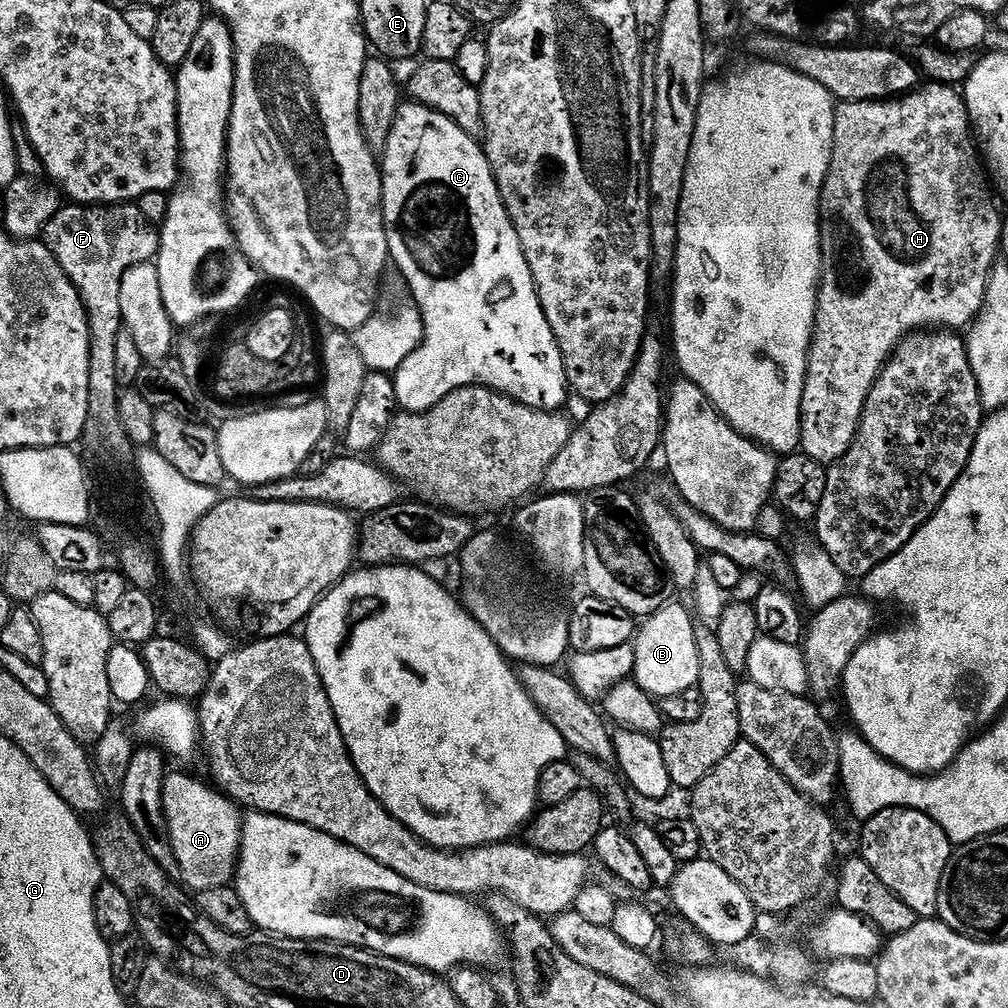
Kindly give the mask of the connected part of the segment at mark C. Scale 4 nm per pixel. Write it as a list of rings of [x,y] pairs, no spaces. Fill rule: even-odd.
[[[415,102],[401,103],[394,130],[390,130],[388,144],[382,153],[382,179],[384,182],[384,229],[388,239],[388,254],[395,269],[404,276],[412,301],[416,304],[418,319],[422,325],[422,339],[419,348],[413,348],[404,357],[401,364],[396,365],[394,381],[397,392],[397,405],[404,412],[428,412],[435,408],[439,400],[444,400],[449,394],[461,386],[483,386],[493,388],[495,392],[503,392],[511,396],[519,404],[531,408],[541,408],[544,412],[554,412],[563,409],[563,404],[570,397],[568,375],[562,362],[562,354],[558,342],[554,338],[554,330],[550,330],[550,322],[546,322],[546,314],[540,305],[536,293],[536,283],[530,274],[530,266],[526,262],[526,254],[522,250],[522,242],[516,233],[516,227],[508,217],[502,194],[496,185],[492,167],[488,161],[485,149],[480,148],[475,139],[467,136],[446,114],[435,112]]]

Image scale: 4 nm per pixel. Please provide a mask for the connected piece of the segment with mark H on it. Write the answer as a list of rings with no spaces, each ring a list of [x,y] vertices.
[[[928,87],[932,88],[899,98],[850,100],[836,105],[832,164],[828,167],[828,177],[820,195],[820,291],[816,293],[816,325],[812,328],[812,347],[808,350],[808,373],[804,379],[798,433],[799,447],[800,444],[804,447],[801,448],[803,455],[814,458],[814,462],[825,466],[835,464],[850,450],[860,428],[860,417],[864,415],[864,404],[868,401],[872,383],[880,377],[880,371],[884,369],[892,353],[899,348],[900,341],[907,340],[910,334],[921,330],[967,329],[984,309],[988,277],[993,268],[997,267],[996,258],[1001,255],[1000,240],[1003,238],[1003,224],[1006,220],[1003,215],[1000,216],[992,201],[993,189],[990,187],[977,141],[974,136],[972,141],[972,136],[968,133],[970,113],[961,93],[955,87]]]

